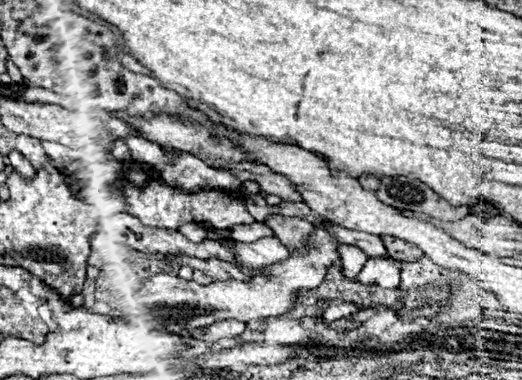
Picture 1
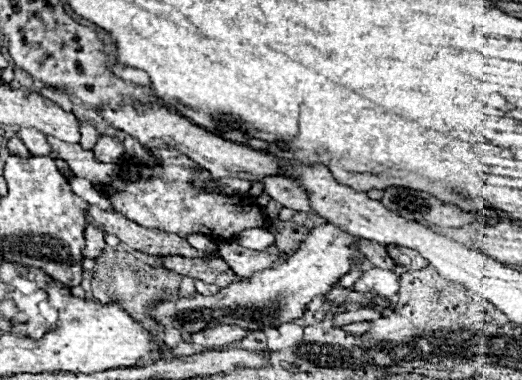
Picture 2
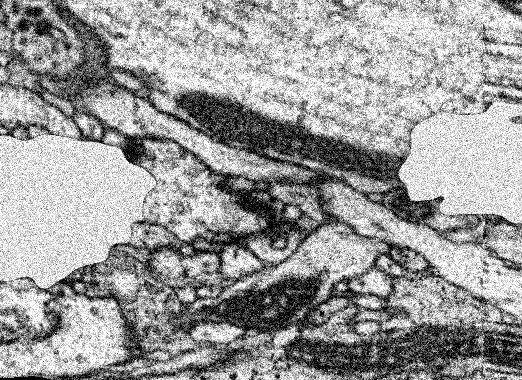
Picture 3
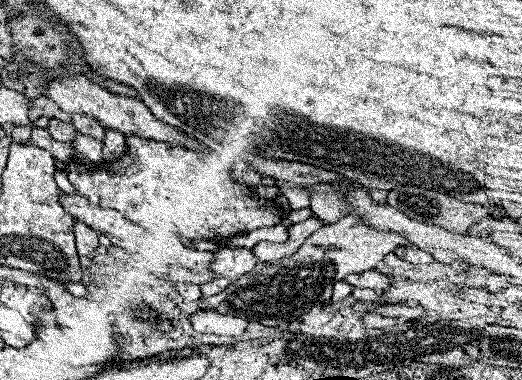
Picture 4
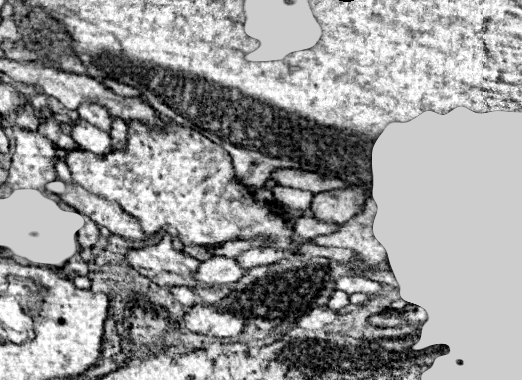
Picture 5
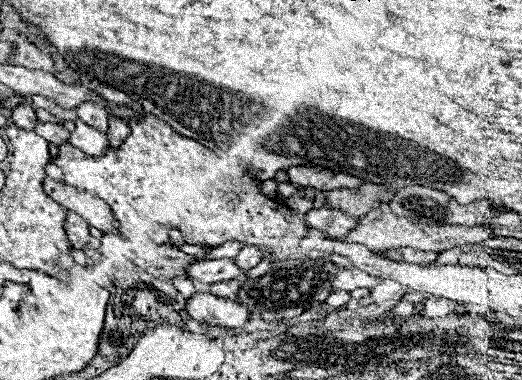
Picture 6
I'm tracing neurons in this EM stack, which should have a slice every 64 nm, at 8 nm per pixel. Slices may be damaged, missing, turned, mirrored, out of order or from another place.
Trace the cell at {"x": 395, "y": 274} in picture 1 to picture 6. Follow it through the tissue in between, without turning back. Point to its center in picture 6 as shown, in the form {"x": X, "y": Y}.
{"x": 347, "y": 279}

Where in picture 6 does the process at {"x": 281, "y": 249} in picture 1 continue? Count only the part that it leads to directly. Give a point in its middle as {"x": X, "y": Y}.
{"x": 219, "y": 270}

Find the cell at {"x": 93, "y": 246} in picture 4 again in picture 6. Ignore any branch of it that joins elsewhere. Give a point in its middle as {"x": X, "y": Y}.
{"x": 78, "y": 231}

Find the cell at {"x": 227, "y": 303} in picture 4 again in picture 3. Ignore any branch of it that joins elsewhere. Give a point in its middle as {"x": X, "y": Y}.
{"x": 282, "y": 294}

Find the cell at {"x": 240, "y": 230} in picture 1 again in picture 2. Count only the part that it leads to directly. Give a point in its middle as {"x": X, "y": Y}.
{"x": 256, "y": 240}

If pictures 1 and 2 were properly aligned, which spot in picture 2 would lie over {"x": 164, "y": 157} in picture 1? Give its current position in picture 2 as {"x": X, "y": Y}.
{"x": 166, "y": 163}

